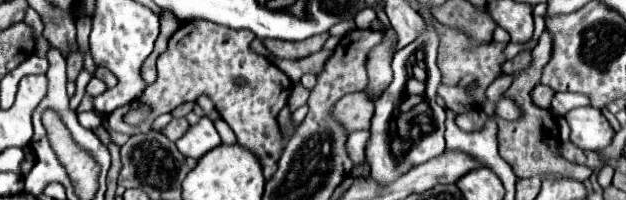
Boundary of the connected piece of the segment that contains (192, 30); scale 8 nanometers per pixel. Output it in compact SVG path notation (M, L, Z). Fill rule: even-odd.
M204 20L182 24L178 32L170 38L166 52L158 58L158 80L146 88L144 96L138 102L150 106L148 118L138 126L130 126L124 122L126 112L118 108L108 116L110 130L130 136L150 132L150 126L156 116L172 112L176 106L184 102L194 102L200 94L208 94L216 110L220 112L222 120L228 122L228 126L234 130L238 144L250 150L260 160L264 178L270 180L276 172L276 164L284 148L284 140L276 118L282 106L288 104L292 82L280 68L276 68L270 60L266 60L250 48L250 42L254 38L256 36L252 32L234 32L230 28L222 28L220 24ZM236 78L244 78L248 84L238 86Z

